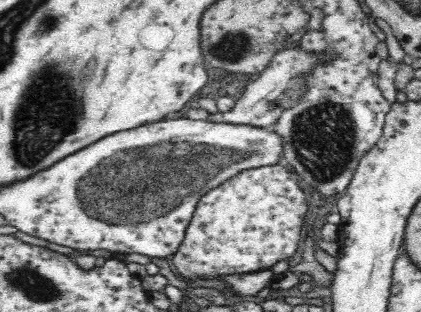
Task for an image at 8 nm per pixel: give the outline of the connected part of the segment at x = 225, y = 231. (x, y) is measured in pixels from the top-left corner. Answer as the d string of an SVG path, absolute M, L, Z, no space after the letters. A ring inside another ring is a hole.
M268 165L244 169L232 179L224 181L216 189L204 193L190 225L186 227L185 241L180 244L178 251L172 255L172 261L183 279L214 279L226 275L252 274L272 267L282 259L290 259L298 255L305 231L302 227L304 219L310 213L308 193L300 188L300 178L294 170L282 165Z

